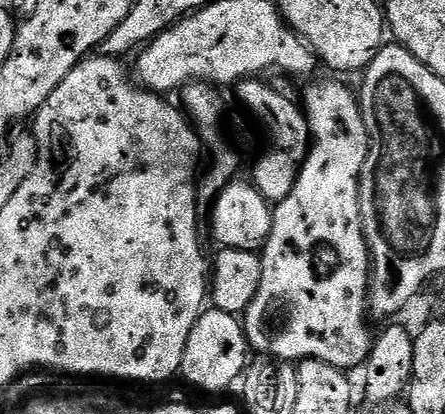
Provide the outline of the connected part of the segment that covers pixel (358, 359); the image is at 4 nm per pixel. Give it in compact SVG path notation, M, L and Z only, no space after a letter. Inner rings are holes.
M340 82L310 83L304 90L302 109L308 119L311 138L308 154L296 175L295 184L283 199L275 203L270 236L260 254L262 284L258 284L258 296L254 296L250 308L243 315L244 335L248 337L249 347L255 353L257 350L257 355L267 355L278 363L299 364L313 358L352 372L355 366L357 369L367 362L374 341L374 330L368 327L368 280L372 272L372 257L360 215L360 169L362 164L366 164L368 155L368 129L357 91ZM319 246L329 246L336 253L336 267L325 278L316 275L316 266L312 263ZM283 306L288 315L272 334L268 325Z

